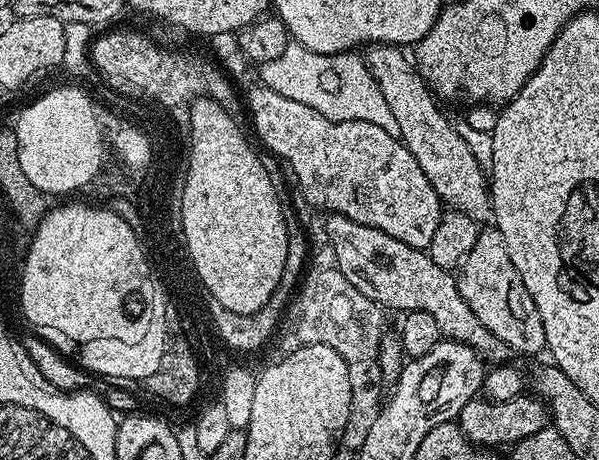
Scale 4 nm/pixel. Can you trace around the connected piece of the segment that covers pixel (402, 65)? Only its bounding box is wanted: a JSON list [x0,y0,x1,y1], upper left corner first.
[361,43,491,221]

